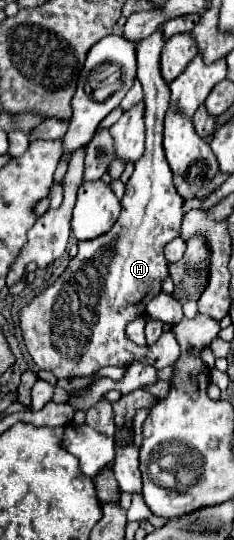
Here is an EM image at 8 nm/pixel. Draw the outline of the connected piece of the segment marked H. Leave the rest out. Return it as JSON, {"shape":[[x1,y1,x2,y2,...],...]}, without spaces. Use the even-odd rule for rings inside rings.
{"shape":[[158,28,152,36,136,42,138,80,142,82,144,102,146,102,146,150,144,156,136,162,134,174,126,182,126,194,122,198,122,212,118,220,106,234,94,240,78,242,78,254,70,260,66,272,20,310,20,330,32,360,42,370,50,370,52,374,56,374,56,378,82,378,98,372,104,366,128,368,136,361,153,363,153,365,159,361,159,368,156,369,161,370,174,365,181,352,171,331,163,332,159,341,150,347,134,344,126,334,126,326,138,316,144,316,146,304,162,292,162,282,168,278,168,262,164,258,164,246,178,236,182,214,184,214,184,200,182,196,178,196,172,184,172,172,162,148,164,116,170,104,170,86,160,72,160,56,164,44,166,38,162,34,162,28]]}

